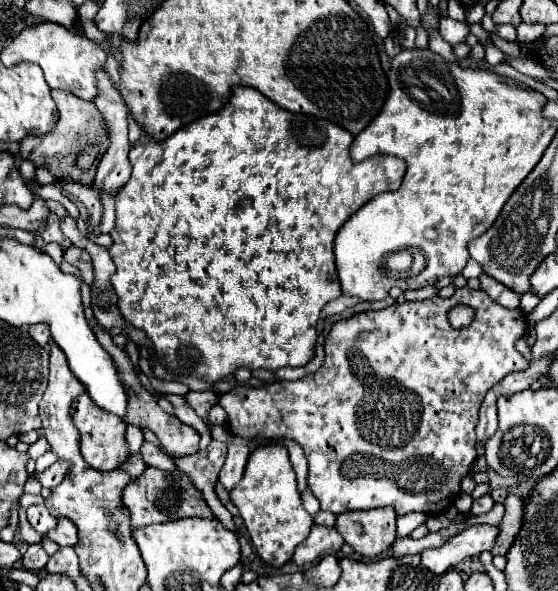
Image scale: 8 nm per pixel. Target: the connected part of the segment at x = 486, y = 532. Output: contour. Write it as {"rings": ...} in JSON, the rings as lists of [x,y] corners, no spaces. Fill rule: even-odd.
{"rings":[[[487,524],[467,528],[459,534],[455,534],[453,538],[449,538],[439,548],[423,550],[419,554],[421,564],[425,568],[429,568],[433,574],[445,574],[451,566],[459,564],[461,560],[479,556],[487,548],[493,548],[497,532],[499,532],[497,526],[487,526]]]}

